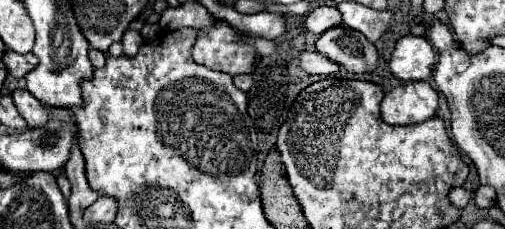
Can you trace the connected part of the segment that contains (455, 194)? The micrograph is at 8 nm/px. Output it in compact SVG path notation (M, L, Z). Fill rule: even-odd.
M456 187L450 191L450 203L456 207L456 209L464 209L468 205L468 191L464 187Z

